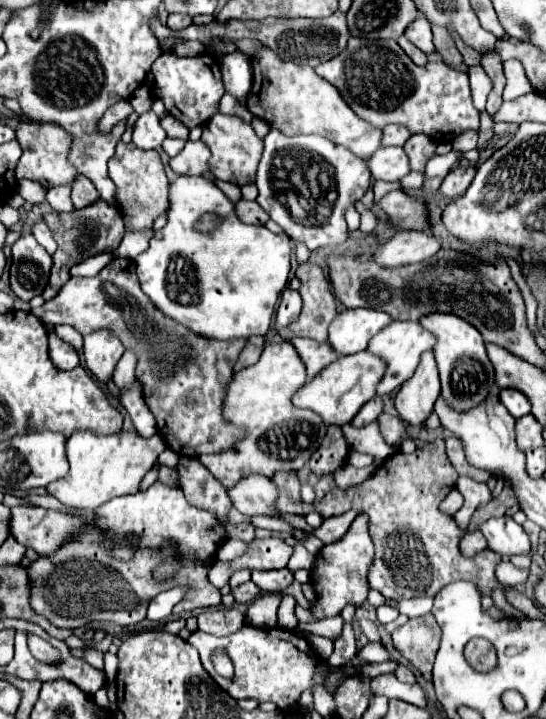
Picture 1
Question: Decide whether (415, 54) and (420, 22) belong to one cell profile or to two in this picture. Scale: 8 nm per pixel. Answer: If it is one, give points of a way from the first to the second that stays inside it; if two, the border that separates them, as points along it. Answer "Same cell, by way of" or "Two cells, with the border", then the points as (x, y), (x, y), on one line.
Two cells, with the border (404, 34), (416, 47), (418, 47), (418, 49), (420, 49), (420, 51), (423, 51), (428, 57), (430, 57)

